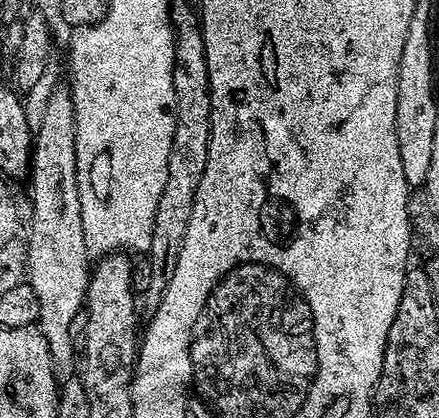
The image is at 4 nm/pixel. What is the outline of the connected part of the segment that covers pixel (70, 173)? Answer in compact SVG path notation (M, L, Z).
M58 88L46 103L46 112L40 125L35 127L32 143L32 222L27 223L28 260L26 280L38 296L38 323L42 336L50 348L52 362L61 375L73 373L72 361L78 358L78 347L72 342L70 324L79 310L85 309L88 297L88 279L90 277L90 256L86 252L86 236L82 232L82 200L78 192L78 164L76 163L76 117L74 100L67 89Z

